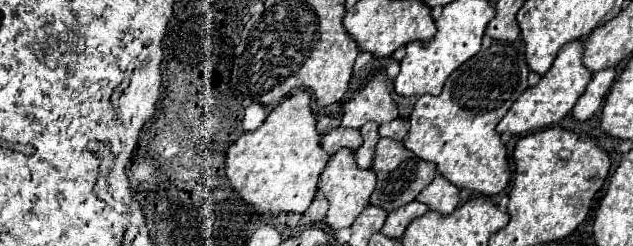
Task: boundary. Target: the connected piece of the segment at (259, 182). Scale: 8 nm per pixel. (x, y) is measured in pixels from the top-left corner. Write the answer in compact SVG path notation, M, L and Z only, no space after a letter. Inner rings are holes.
M299 90L279 102L267 120L253 132L245 132L225 152L225 176L241 200L251 204L257 214L289 214L309 208L317 194L317 182L329 162L315 130L315 116L309 108L311 98Z

